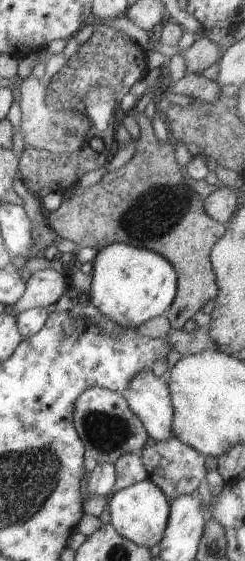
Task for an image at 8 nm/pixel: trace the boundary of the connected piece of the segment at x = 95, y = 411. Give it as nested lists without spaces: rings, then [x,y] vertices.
[[[88,387],[80,391],[72,407],[72,421],[78,437],[84,448],[84,475],[80,485],[81,508],[83,513],[98,517],[108,499],[101,497],[91,498],[86,495],[86,477],[88,473],[102,463],[114,463],[124,453],[140,452],[140,449],[149,441],[144,425],[140,419],[130,411],[123,394],[113,392],[102,387]]]

